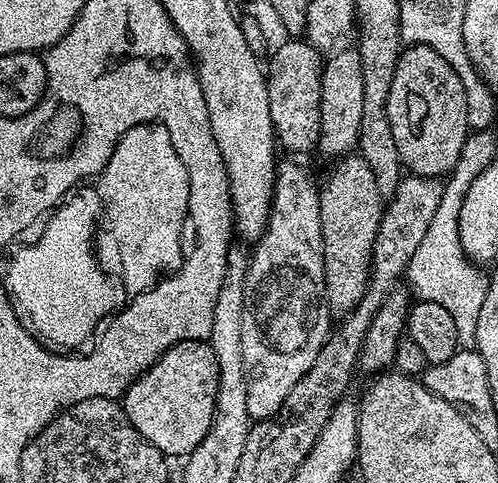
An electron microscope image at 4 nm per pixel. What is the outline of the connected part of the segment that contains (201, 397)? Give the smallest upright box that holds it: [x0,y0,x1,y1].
[125,339,219,457]

